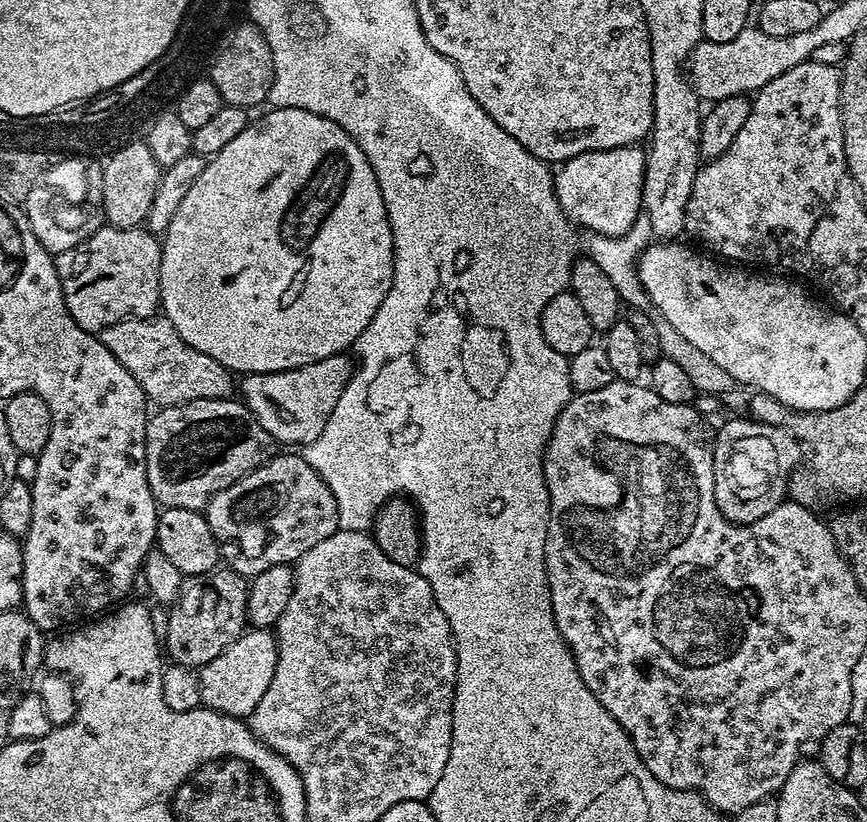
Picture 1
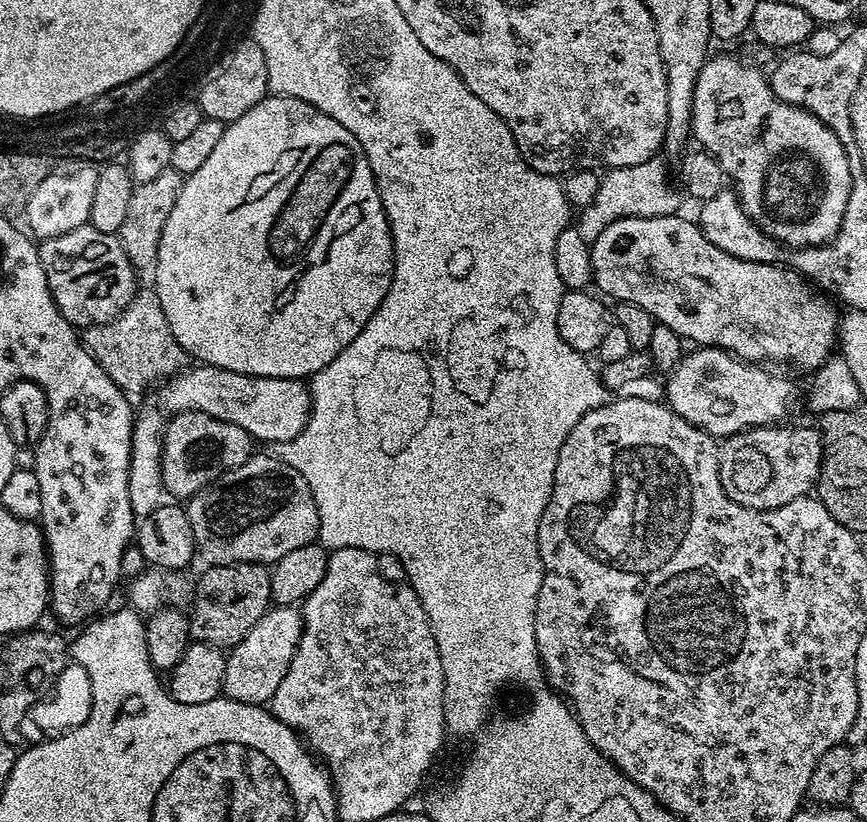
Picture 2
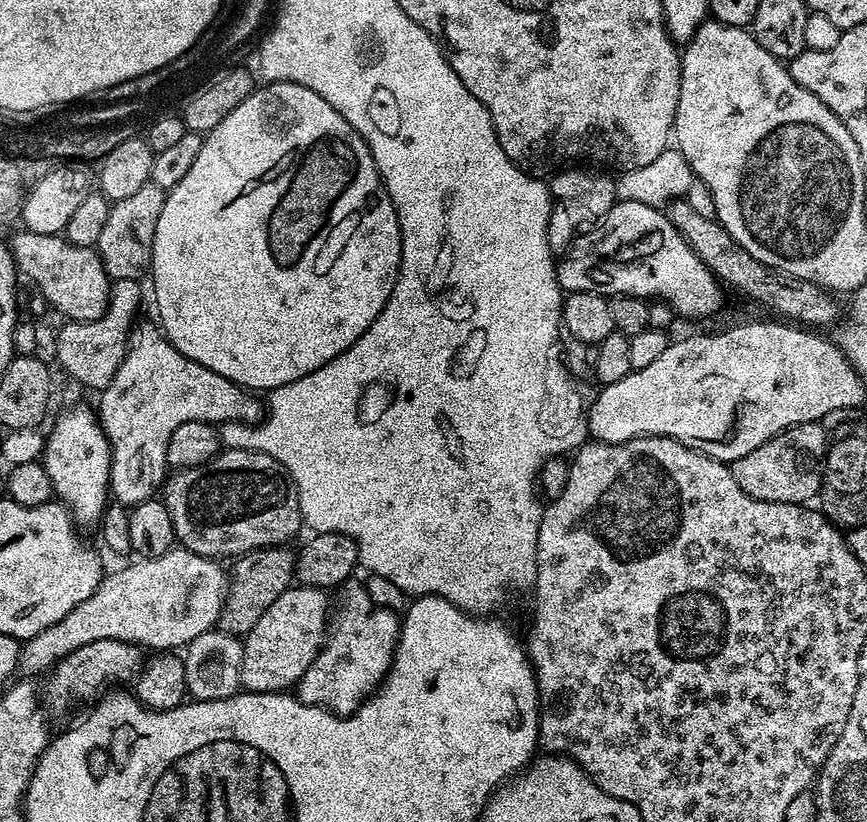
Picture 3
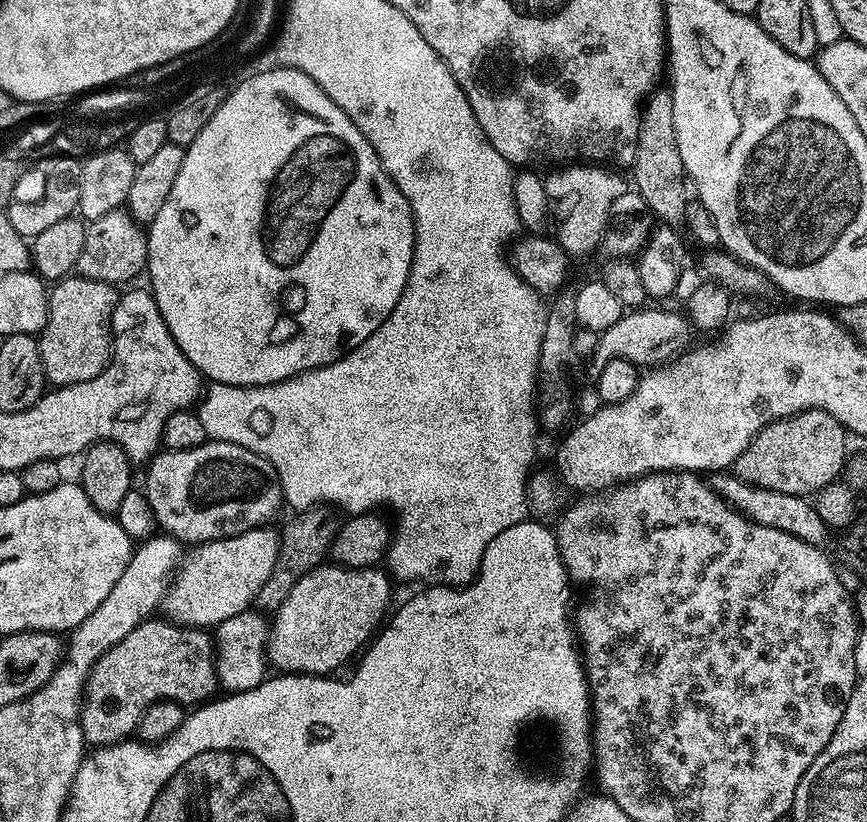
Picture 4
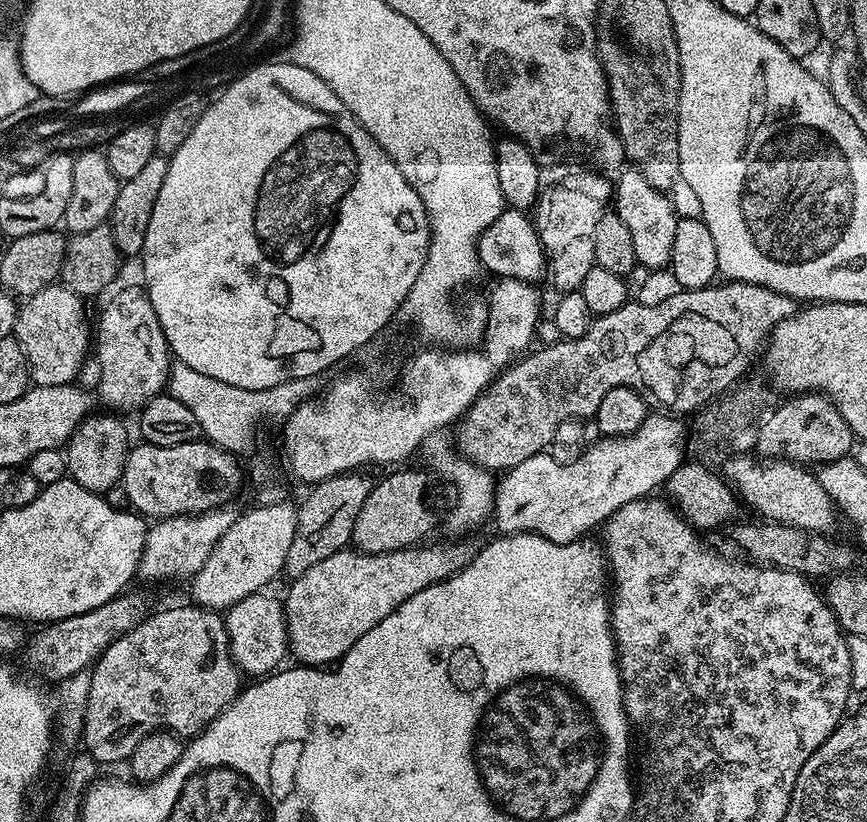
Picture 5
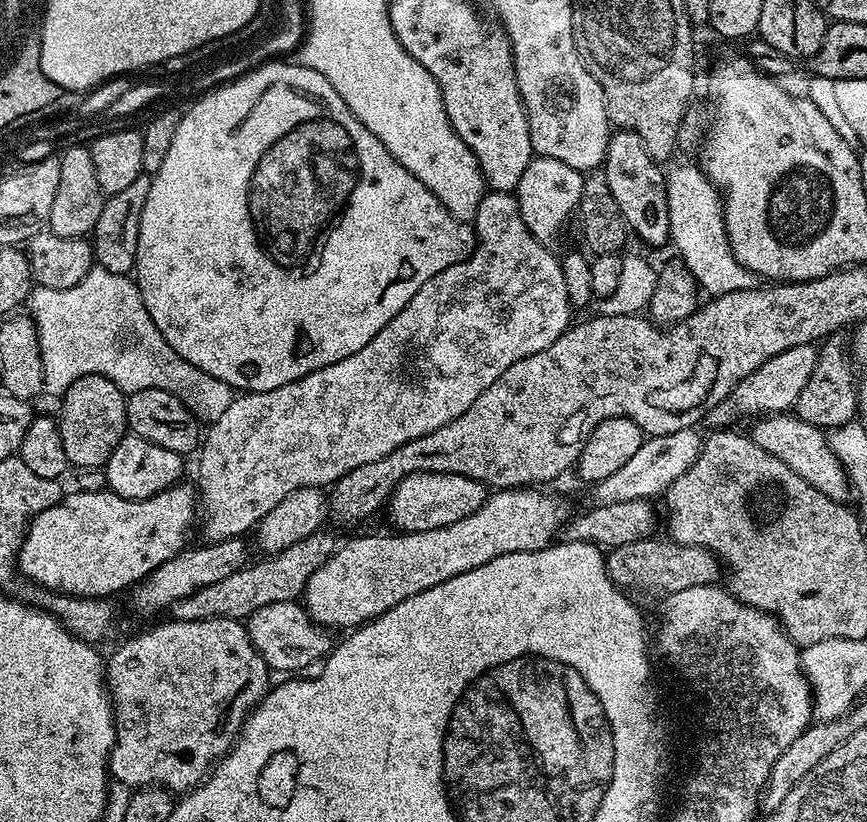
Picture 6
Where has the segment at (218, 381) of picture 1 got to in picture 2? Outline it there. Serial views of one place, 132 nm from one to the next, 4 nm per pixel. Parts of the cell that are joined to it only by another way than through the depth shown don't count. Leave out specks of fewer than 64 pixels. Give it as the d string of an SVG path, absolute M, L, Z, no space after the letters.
M141 287L126 310L122 310L122 314L110 322L83 329L82 339L98 366L102 366L102 370L114 378L125 394L143 393L187 369L190 364L188 353L169 330L166 314L162 314L162 302L158 302L158 294L151 287Z

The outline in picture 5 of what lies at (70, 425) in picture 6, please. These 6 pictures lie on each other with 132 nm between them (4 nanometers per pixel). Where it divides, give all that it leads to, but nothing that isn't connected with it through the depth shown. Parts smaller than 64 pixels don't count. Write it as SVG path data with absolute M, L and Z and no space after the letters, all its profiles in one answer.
M110 412L91 413L76 428L65 447L65 460L69 477L92 493L105 495L110 489L117 487L123 479L125 462L131 451L128 444L128 430L125 424Z

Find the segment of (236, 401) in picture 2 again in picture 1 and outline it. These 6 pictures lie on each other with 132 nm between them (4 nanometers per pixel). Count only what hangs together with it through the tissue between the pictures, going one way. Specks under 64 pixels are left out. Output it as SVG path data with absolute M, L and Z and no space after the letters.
M341 354L322 358L318 362L310 362L310 366L298 366L281 372L247 373L241 379L244 381L241 384L239 381L238 384L239 399L248 405L248 409L252 411L252 417L259 422L262 430L266 430L266 434L270 434L276 439L277 445L297 444L297 446L303 446L309 444L318 438L318 434L322 434L322 426L326 426L330 414L334 414L334 406L338 406L338 398L350 382L354 364L353 361L348 361L348 358L347 355Z

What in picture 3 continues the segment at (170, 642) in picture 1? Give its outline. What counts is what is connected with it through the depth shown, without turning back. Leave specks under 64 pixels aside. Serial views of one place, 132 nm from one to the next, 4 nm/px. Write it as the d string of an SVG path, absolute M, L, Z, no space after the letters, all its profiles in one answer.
M288 546L259 548L235 557L236 564L230 568L228 594L224 597L224 605L220 611L218 628L221 632L229 632L231 636L243 637L266 614L266 610L288 588L293 587L296 574L296 552Z

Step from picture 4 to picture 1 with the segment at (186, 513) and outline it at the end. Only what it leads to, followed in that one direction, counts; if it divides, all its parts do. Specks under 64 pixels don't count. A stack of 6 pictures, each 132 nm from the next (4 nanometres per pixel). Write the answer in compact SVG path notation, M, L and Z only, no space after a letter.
M277 454L258 470L226 486L226 490L214 494L208 500L206 515L210 534L214 534L220 547L221 561L245 578L262 574L262 570L270 570L270 566L295 565L296 561L302 558L302 554L306 554L306 550L318 546L318 542L330 538L330 534L338 530L338 506L334 502L334 494L330 494L330 486L322 482L320 475L300 454L296 456Z

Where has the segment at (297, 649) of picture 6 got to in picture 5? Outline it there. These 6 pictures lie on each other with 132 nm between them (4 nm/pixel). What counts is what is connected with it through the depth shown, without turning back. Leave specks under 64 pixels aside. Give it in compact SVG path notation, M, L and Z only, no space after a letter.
M267 591L250 594L223 613L230 654L241 673L249 672L252 678L263 678L277 671L285 663L284 656L286 660L289 655L288 619L284 617L283 603L268 595Z

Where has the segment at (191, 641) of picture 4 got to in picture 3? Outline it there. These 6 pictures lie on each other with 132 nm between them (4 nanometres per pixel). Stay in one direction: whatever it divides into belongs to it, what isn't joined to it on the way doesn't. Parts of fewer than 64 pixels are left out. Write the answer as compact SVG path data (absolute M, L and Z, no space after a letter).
M99 640L86 646L78 646L78 650L63 656L47 673L48 681L44 688L42 684L43 703L49 713L52 711L54 715L60 716L79 700L95 701L105 691L104 684L111 680L116 686L127 685L124 684L127 680L135 681L145 663L146 656L139 644L127 644L121 640Z

